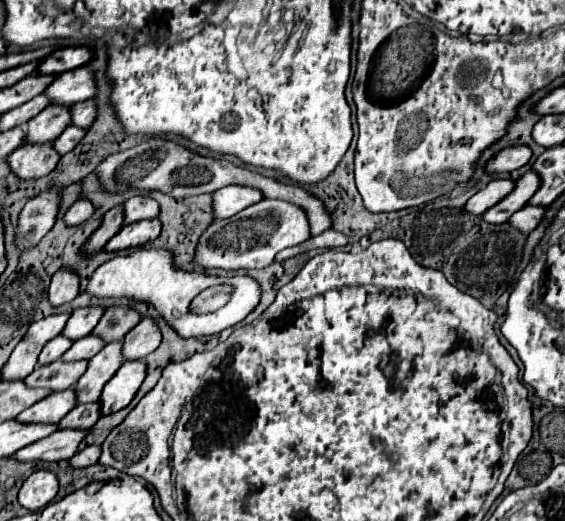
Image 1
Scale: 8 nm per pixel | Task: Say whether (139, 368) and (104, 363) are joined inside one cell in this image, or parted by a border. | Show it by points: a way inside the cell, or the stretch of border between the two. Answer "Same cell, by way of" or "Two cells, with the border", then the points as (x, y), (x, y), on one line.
Two cells, with the border (99, 401), (105, 385), (118, 371), (118, 368), (122, 367), (125, 361)

